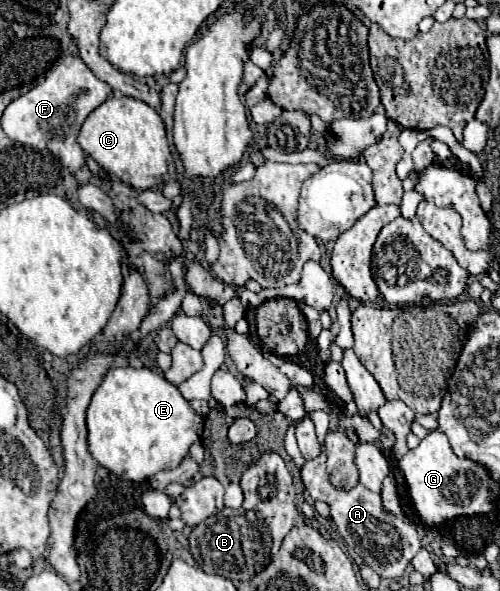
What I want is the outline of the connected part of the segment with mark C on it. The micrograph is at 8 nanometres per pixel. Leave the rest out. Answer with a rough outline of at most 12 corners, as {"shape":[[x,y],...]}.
{"shape":[[111,95],[77,143],[137,191],[169,179],[163,121]]}

